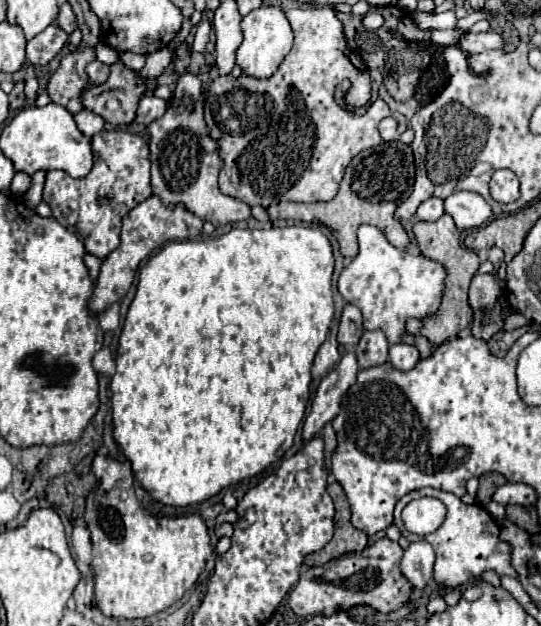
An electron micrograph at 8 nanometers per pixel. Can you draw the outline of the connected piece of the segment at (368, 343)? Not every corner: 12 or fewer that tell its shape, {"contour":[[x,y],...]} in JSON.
{"contour":[[364,332],[356,346],[360,368],[388,362],[384,332]]}

